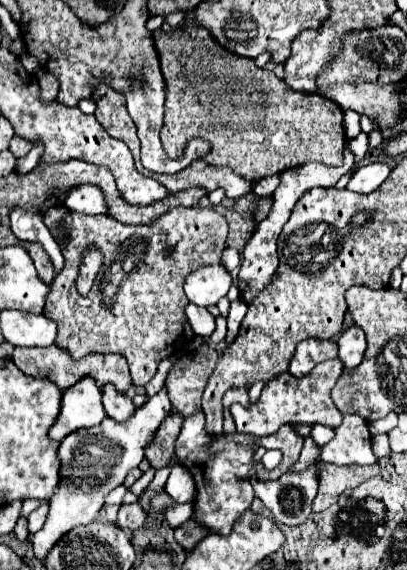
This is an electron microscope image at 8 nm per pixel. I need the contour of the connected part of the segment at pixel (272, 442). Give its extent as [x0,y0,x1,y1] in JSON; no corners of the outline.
[175,411,303,535]

